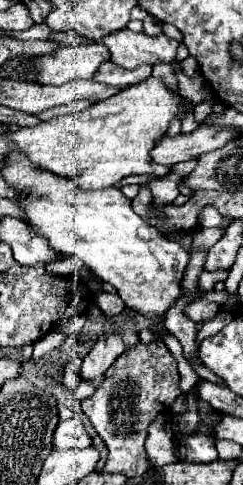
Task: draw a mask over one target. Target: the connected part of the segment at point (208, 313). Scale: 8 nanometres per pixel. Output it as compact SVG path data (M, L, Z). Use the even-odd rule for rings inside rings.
M196 297L196 301L186 307L186 315L196 323L198 321L206 321L206 319L214 319L216 313L218 313L218 305L216 303L208 303L202 297Z

